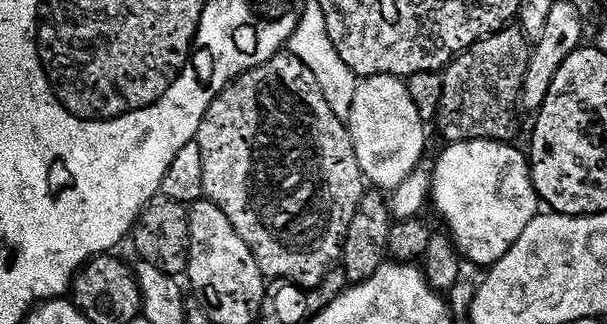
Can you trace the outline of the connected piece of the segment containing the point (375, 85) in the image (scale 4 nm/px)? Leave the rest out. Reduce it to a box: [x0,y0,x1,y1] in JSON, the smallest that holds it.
[347,73,427,191]

